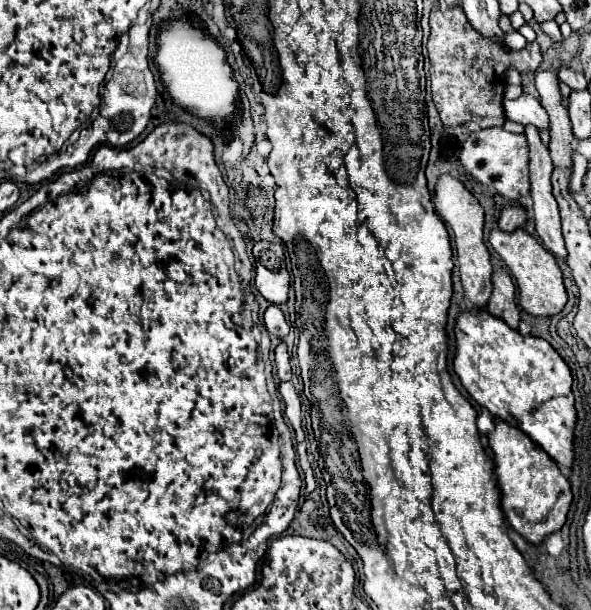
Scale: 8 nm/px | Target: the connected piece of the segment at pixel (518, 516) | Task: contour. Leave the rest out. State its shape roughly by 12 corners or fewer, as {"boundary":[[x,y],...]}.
{"boundary":[[488,435],[510,527],[540,545],[562,529],[568,479],[528,435]]}

